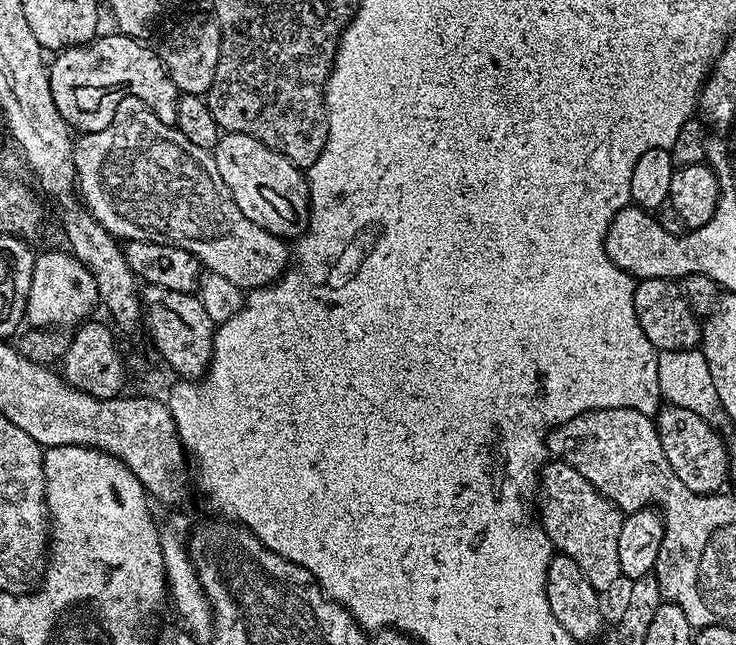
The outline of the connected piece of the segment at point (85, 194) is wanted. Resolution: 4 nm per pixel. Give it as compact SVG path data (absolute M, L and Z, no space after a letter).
M128 102L123 108L103 130L85 132L75 141L73 162L78 196L89 214L121 241L149 240L178 246L194 254L211 275L226 278L226 282L234 282L242 290L275 284L289 267L289 245L287 248L281 237L254 226L238 210L238 202L234 202L226 182L222 182L222 174L218 174L215 155L190 142L177 127L162 122L144 104Z

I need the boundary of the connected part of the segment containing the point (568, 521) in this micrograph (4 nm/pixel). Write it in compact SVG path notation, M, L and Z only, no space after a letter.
M552 458L540 469L538 481L538 519L540 524L544 527L544 532L548 535L553 549L559 555L574 558L574 562L578 562L578 570L582 570L582 574L586 574L590 586L594 586L597 593L605 594L604 592L610 591L616 583L621 583L622 577L618 566L618 533L622 531L624 518L625 513L614 507L594 485L586 482L586 478L582 478L582 474L578 474L578 470L574 470L574 466L563 464L562 461Z

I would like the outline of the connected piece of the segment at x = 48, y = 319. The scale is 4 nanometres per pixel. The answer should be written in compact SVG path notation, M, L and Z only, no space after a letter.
M52 256L37 259L34 266L34 278L30 282L30 294L28 295L27 323L43 330L68 330L73 326L89 319L93 315L92 307L99 301L98 290L90 270L84 264L71 262L72 264L56 264Z

